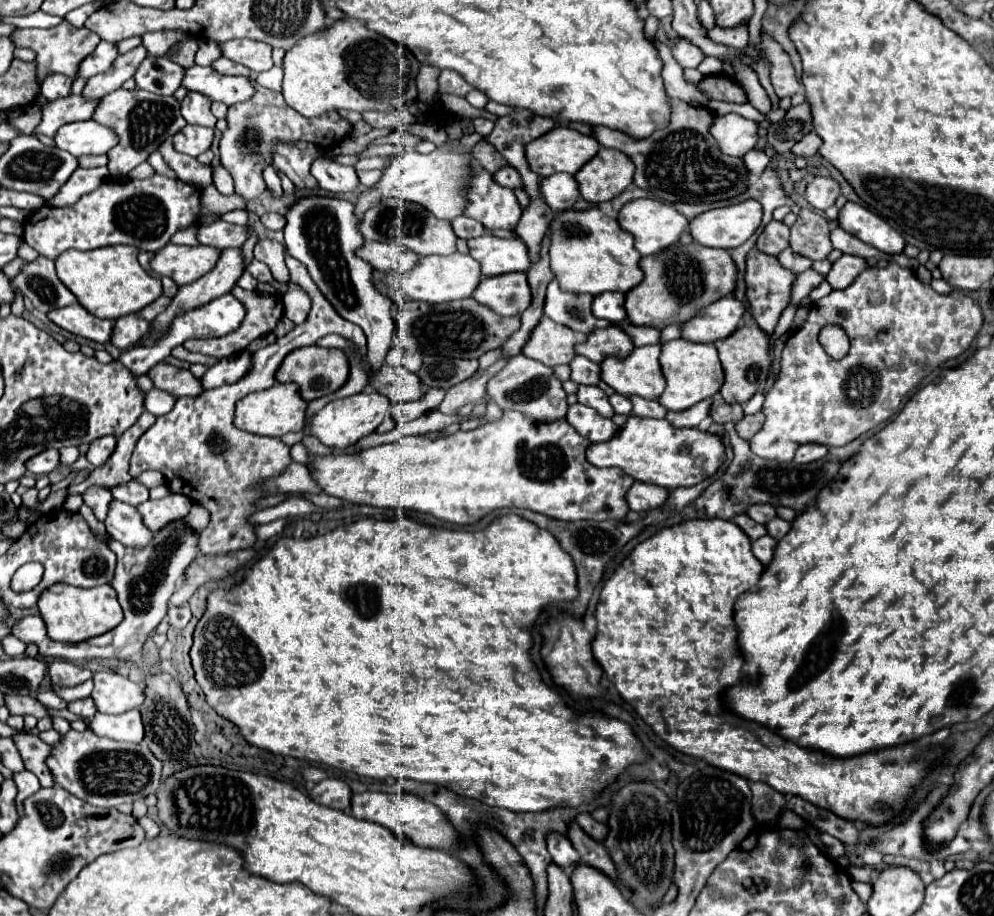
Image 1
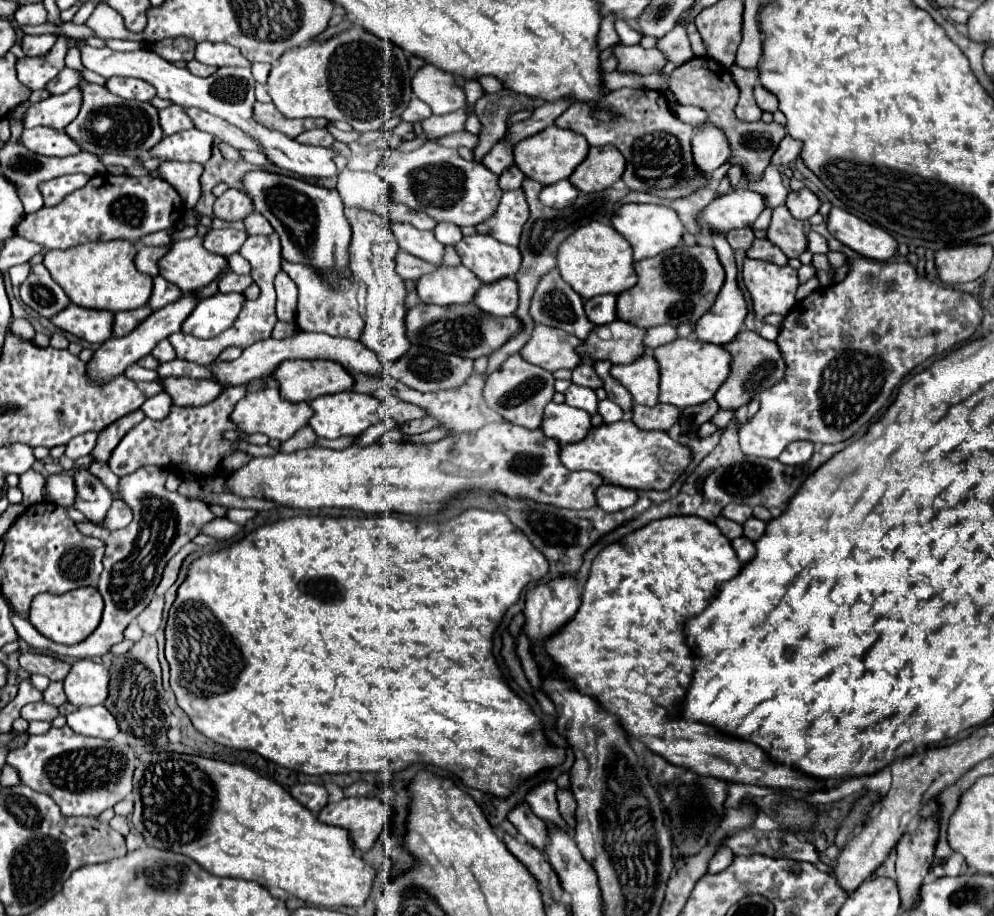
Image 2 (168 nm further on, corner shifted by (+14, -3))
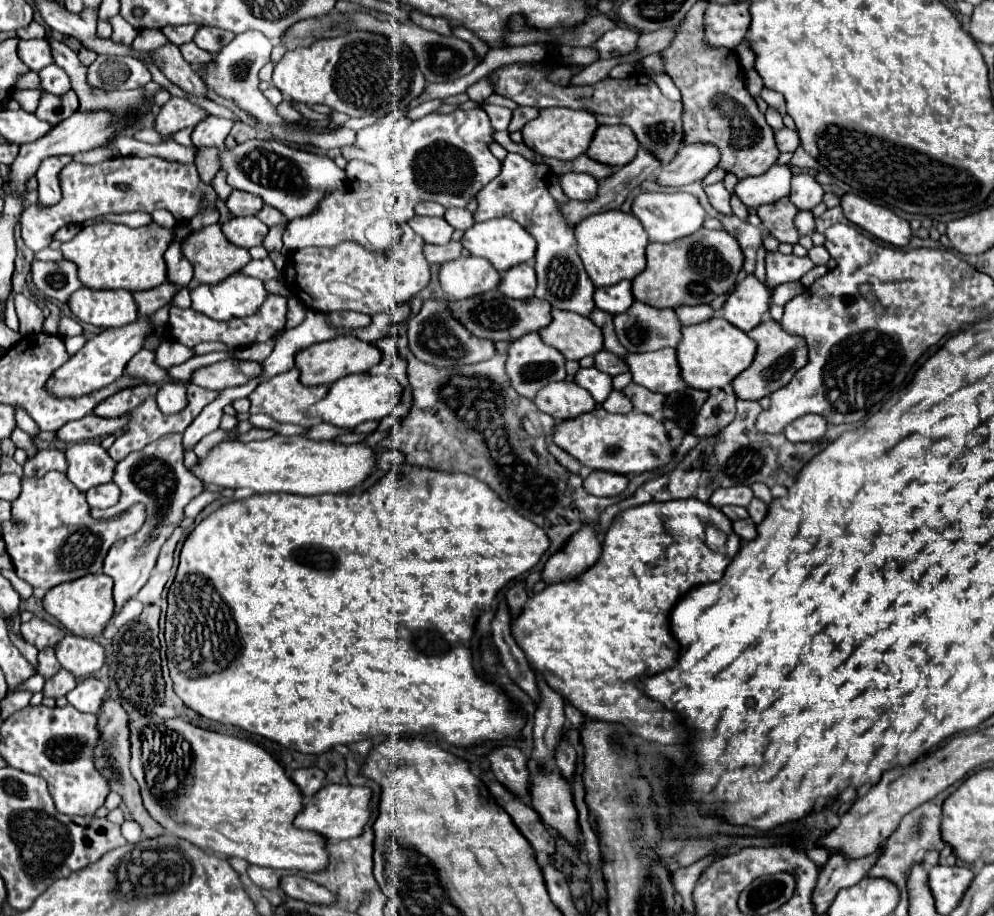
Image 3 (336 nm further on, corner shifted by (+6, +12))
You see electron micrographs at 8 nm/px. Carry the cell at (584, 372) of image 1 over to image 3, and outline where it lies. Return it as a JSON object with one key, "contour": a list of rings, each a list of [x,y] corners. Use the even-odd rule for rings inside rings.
{"contour":[[[599,351],[599,353],[593,355],[593,359],[595,359],[595,367],[601,369],[601,371],[605,371],[605,373],[611,375],[611,377],[627,371],[627,363],[625,363],[625,361],[619,361],[619,357],[615,357],[613,353]]]}

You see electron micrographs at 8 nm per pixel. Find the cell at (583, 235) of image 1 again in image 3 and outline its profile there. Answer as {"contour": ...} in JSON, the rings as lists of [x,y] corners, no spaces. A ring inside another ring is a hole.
{"contour":[[[605,211],[589,215],[575,227],[575,237],[577,253],[595,287],[615,285],[623,279],[633,280],[645,269],[645,247],[649,241],[643,225],[631,213]]]}

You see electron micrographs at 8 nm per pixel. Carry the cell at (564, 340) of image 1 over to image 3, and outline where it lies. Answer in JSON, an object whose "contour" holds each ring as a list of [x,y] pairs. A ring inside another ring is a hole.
{"contour":[[[553,309],[553,321],[537,331],[547,345],[553,345],[565,359],[579,361],[603,349],[601,329],[587,317]]]}

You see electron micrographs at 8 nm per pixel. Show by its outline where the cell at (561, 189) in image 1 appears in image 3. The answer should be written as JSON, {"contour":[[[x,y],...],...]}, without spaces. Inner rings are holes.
{"contour":[[[565,173],[559,177],[559,185],[569,199],[589,199],[597,193],[597,179],[585,173]]]}

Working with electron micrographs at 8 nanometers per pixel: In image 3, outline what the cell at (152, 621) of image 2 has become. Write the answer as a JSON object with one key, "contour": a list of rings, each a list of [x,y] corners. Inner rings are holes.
{"contour":[[[155,571],[155,573],[153,573],[153,577],[147,581],[145,589],[141,589],[141,591],[137,593],[137,599],[139,599],[143,605],[159,603],[165,583],[167,583],[167,575],[163,575],[163,573],[157,573],[157,571]]]}

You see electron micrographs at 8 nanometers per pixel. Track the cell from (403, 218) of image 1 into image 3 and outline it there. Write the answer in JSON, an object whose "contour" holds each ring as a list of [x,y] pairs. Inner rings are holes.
{"contour":[[[415,215],[407,223],[409,223],[409,227],[413,231],[417,231],[423,237],[425,243],[445,245],[445,243],[451,241],[453,227],[449,227],[443,217],[421,217],[421,215]]]}

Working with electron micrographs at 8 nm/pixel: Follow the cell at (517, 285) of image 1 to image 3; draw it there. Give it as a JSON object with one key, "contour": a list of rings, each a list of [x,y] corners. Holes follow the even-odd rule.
{"contour":[[[521,263],[517,267],[511,267],[501,275],[501,281],[497,289],[505,293],[505,297],[513,299],[529,299],[535,291],[535,269],[529,263]]]}

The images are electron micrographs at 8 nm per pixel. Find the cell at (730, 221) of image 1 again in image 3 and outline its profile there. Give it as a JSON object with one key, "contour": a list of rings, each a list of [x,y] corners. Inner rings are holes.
{"contour":[[[773,165],[767,173],[759,177],[739,179],[733,195],[741,199],[745,207],[761,207],[765,203],[775,203],[783,195],[787,195],[791,181],[791,171],[785,165]]]}

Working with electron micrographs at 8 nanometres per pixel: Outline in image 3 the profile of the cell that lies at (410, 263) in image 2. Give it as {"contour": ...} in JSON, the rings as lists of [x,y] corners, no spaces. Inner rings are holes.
{"contour":[[[449,241],[447,245],[423,245],[423,253],[429,263],[447,263],[461,255],[461,243]]]}

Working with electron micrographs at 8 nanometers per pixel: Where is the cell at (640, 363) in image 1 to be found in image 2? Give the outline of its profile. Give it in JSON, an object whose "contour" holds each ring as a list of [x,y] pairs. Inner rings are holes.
{"contour":[[[651,354],[641,356],[637,364],[613,366],[611,376],[625,384],[633,402],[645,406],[655,406],[659,402],[659,364]]]}

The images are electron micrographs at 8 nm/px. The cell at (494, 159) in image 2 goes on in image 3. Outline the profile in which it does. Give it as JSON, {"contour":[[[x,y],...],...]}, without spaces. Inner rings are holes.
{"contour":[[[517,107],[517,109],[513,111],[513,119],[511,119],[507,131],[511,131],[511,133],[513,133],[513,131],[521,131],[523,125],[529,123],[531,119],[535,119],[537,115],[539,115],[539,109],[533,109],[533,107]]]}

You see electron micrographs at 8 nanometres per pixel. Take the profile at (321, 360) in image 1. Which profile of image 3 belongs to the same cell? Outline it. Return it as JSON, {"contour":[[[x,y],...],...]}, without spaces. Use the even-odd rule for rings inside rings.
{"contour":[[[335,337],[317,345],[309,345],[295,355],[295,365],[301,371],[303,385],[331,385],[337,379],[353,373],[365,373],[381,361],[381,351],[357,337]]]}

